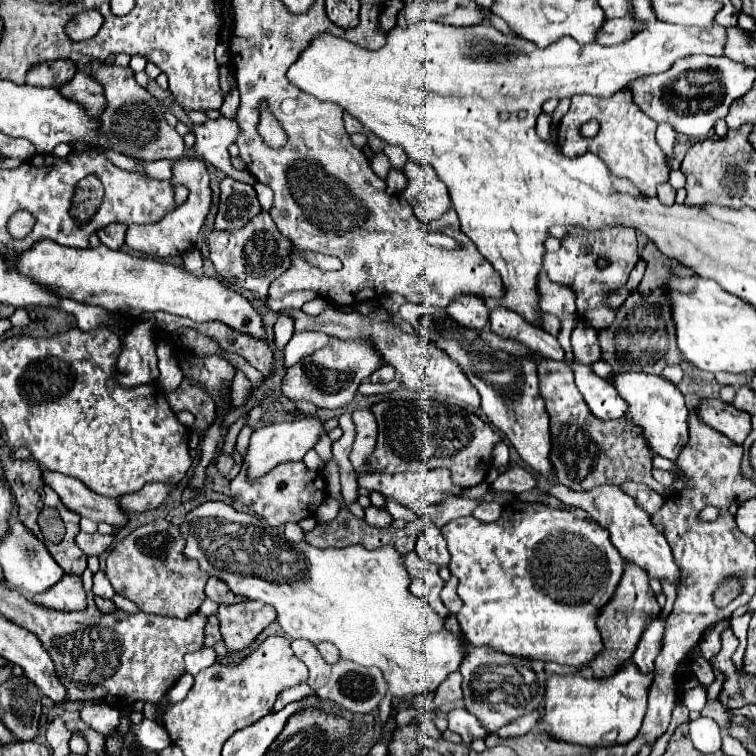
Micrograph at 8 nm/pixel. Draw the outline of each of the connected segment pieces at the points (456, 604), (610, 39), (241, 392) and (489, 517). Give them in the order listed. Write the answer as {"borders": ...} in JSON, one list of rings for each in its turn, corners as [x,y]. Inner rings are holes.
{"borders":[[[[450,577],[450,579],[446,581],[444,589],[442,589],[442,601],[444,601],[444,605],[448,607],[448,613],[450,613],[450,615],[456,615],[456,613],[460,611],[460,607],[462,607],[460,597],[456,597],[456,585],[458,585],[458,579],[456,579],[456,577]]],[[[626,17],[622,19],[606,19],[602,23],[602,29],[598,29],[596,33],[596,43],[600,45],[616,45],[626,41],[632,35],[632,27],[636,23],[626,23]]],[[[238,371],[232,381],[232,407],[242,407],[248,401],[250,393],[252,393],[250,381],[246,379],[246,375],[242,371]]],[[[484,501],[484,503],[480,503],[480,505],[474,509],[472,515],[474,515],[478,521],[492,523],[492,521],[496,521],[496,519],[500,517],[500,513],[502,513],[502,507],[500,507],[498,503],[494,503],[494,501]]]]}

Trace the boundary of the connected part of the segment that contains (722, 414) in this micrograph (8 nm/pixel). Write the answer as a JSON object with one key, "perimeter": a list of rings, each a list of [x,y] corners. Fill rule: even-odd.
{"perimeter":[[[700,399],[698,405],[698,417],[718,433],[726,435],[730,441],[742,445],[748,433],[752,431],[750,415],[742,413],[730,403],[724,403],[722,399]]]}

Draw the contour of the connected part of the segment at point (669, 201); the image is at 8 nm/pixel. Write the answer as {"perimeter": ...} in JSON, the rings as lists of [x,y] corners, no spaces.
{"perimeter":[[[662,183],[658,185],[658,199],[664,203],[664,205],[674,205],[674,197],[676,197],[676,191],[670,183]]]}

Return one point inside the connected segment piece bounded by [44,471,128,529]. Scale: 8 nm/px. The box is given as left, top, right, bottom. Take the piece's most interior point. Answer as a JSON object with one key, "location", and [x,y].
{"location":[75,495]}

